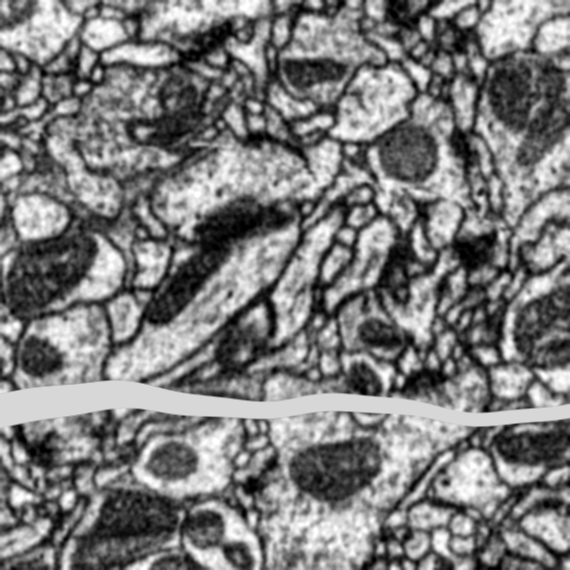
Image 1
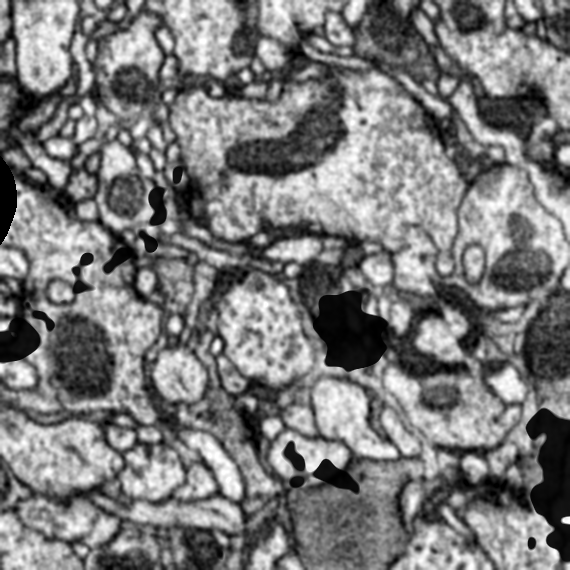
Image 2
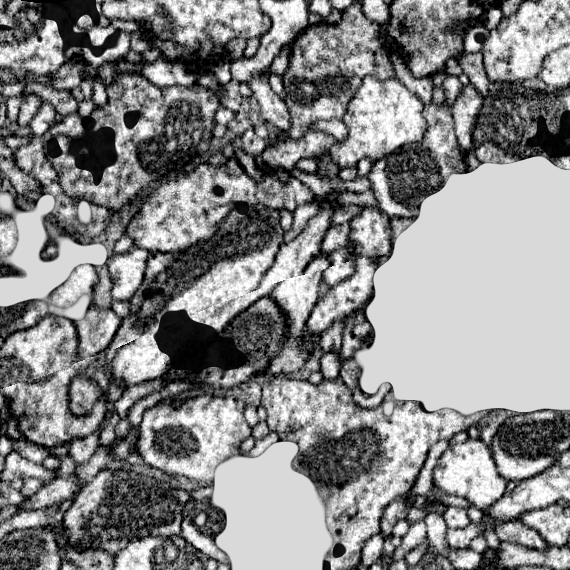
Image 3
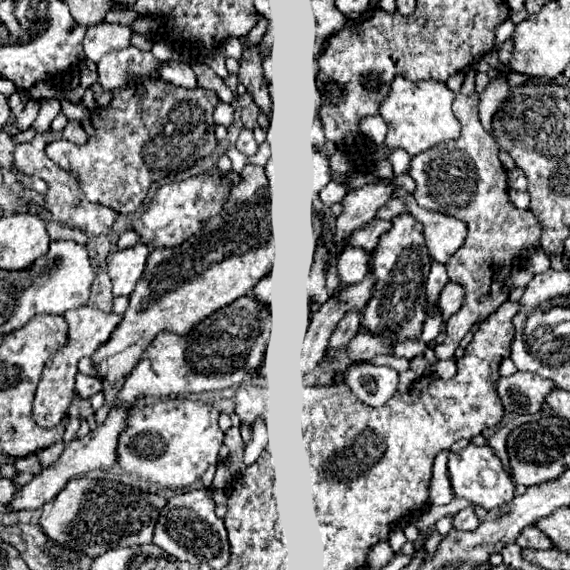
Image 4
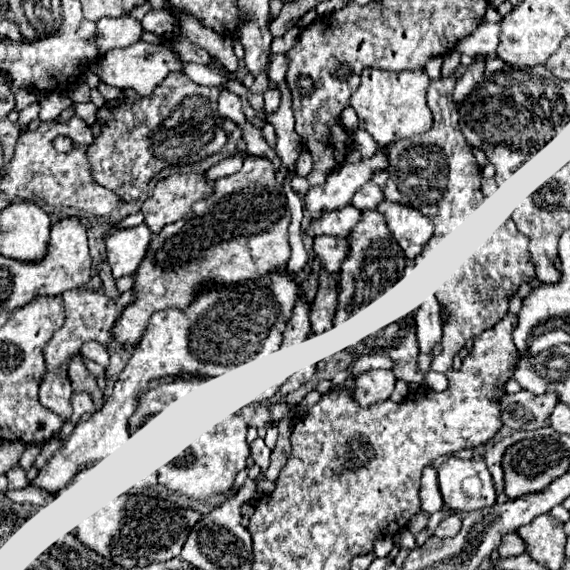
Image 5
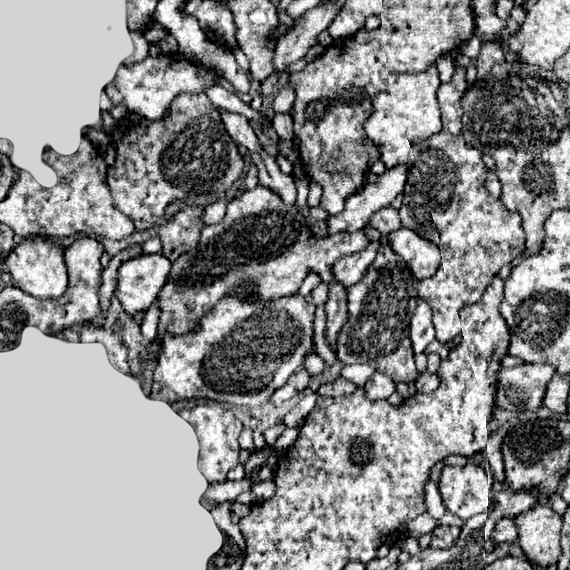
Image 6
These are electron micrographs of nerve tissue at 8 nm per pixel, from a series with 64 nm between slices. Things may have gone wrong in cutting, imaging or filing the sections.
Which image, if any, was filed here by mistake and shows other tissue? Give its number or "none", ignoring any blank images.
2

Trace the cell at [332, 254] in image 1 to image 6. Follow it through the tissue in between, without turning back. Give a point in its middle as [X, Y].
[348, 270]

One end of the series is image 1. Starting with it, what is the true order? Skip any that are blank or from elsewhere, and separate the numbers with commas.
1, 3, 4, 5, 6

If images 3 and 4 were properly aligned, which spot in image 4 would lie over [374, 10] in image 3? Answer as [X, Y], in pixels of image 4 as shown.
[404, 5]

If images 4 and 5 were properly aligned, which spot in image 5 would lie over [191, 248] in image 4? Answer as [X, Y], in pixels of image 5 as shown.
[191, 230]

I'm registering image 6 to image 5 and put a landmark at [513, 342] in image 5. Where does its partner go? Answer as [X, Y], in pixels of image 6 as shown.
[498, 314]

